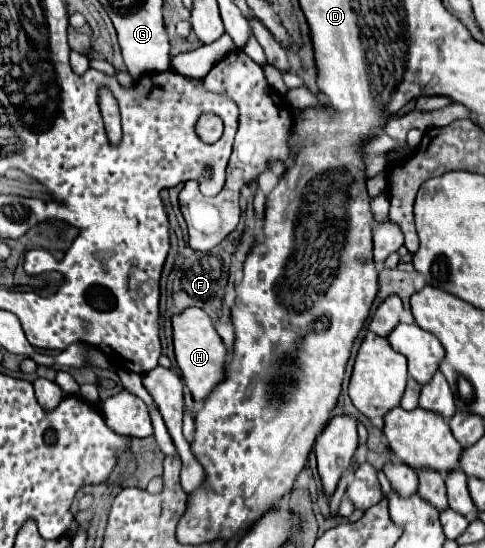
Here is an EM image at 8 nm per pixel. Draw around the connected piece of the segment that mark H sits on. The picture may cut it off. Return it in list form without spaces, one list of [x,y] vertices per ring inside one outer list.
[[[196,306],[184,310],[182,314],[172,316],[172,328],[174,328],[174,352],[176,352],[176,362],[182,372],[182,378],[186,380],[192,398],[196,402],[202,402],[208,396],[208,392],[212,392],[212,388],[224,380],[228,350],[222,338],[218,336],[210,316]]]

